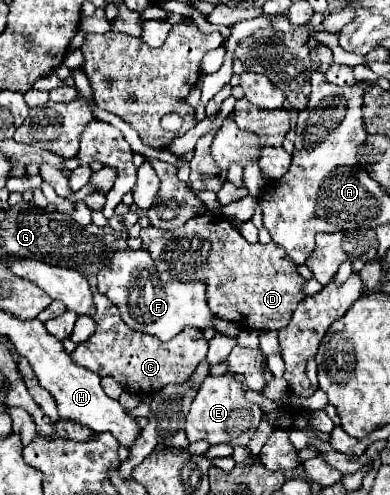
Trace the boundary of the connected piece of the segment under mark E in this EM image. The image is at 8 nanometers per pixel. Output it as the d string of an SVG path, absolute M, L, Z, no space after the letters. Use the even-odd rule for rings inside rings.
M232 374L206 376L186 416L186 438L188 442L206 440L210 444L230 444L232 448L248 446L260 420L262 410L258 408L258 404L252 404L244 398L244 388L234 380Z

